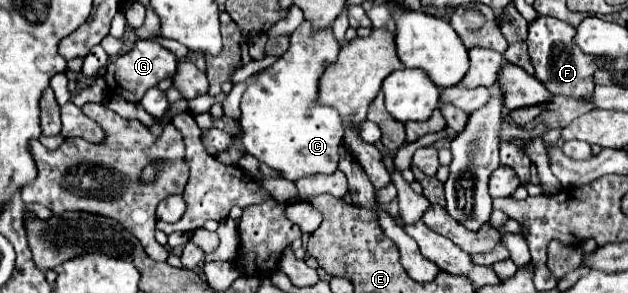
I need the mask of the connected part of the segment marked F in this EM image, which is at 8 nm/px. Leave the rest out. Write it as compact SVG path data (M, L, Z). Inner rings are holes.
M537 17L529 23L529 57L535 67L535 77L547 87L549 93L575 97L575 99L587 99L595 87L591 75L599 69L593 63L591 55L585 55L573 41L575 29L567 25L565 21L559 21L555 17Z

